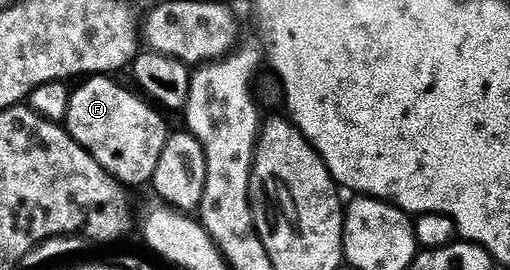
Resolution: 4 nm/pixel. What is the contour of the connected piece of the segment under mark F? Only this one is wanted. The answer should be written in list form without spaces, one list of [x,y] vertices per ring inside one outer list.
[[[95,74],[79,84],[82,85],[70,93],[70,105],[64,121],[70,137],[84,146],[84,150],[100,162],[102,169],[122,185],[149,185],[156,174],[168,135],[168,127],[162,121],[163,113],[147,103],[137,91],[134,93],[121,88],[109,75]]]

